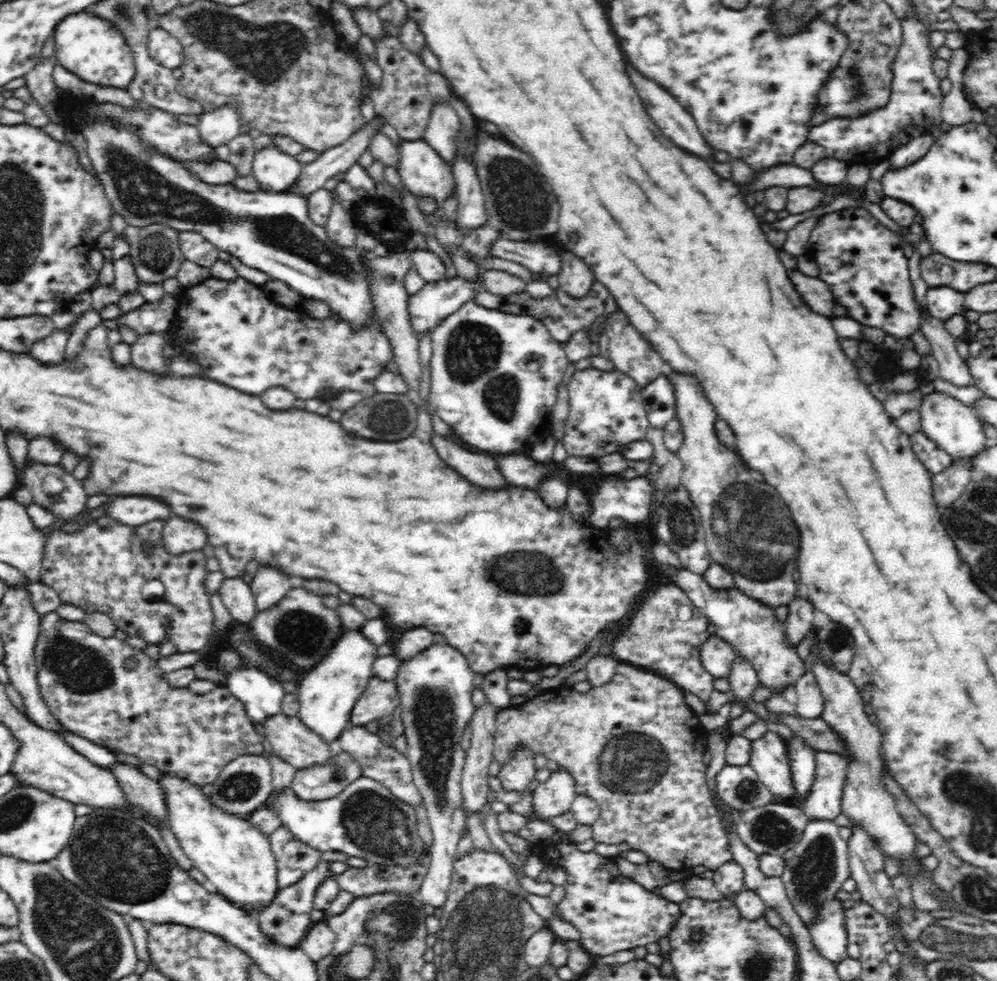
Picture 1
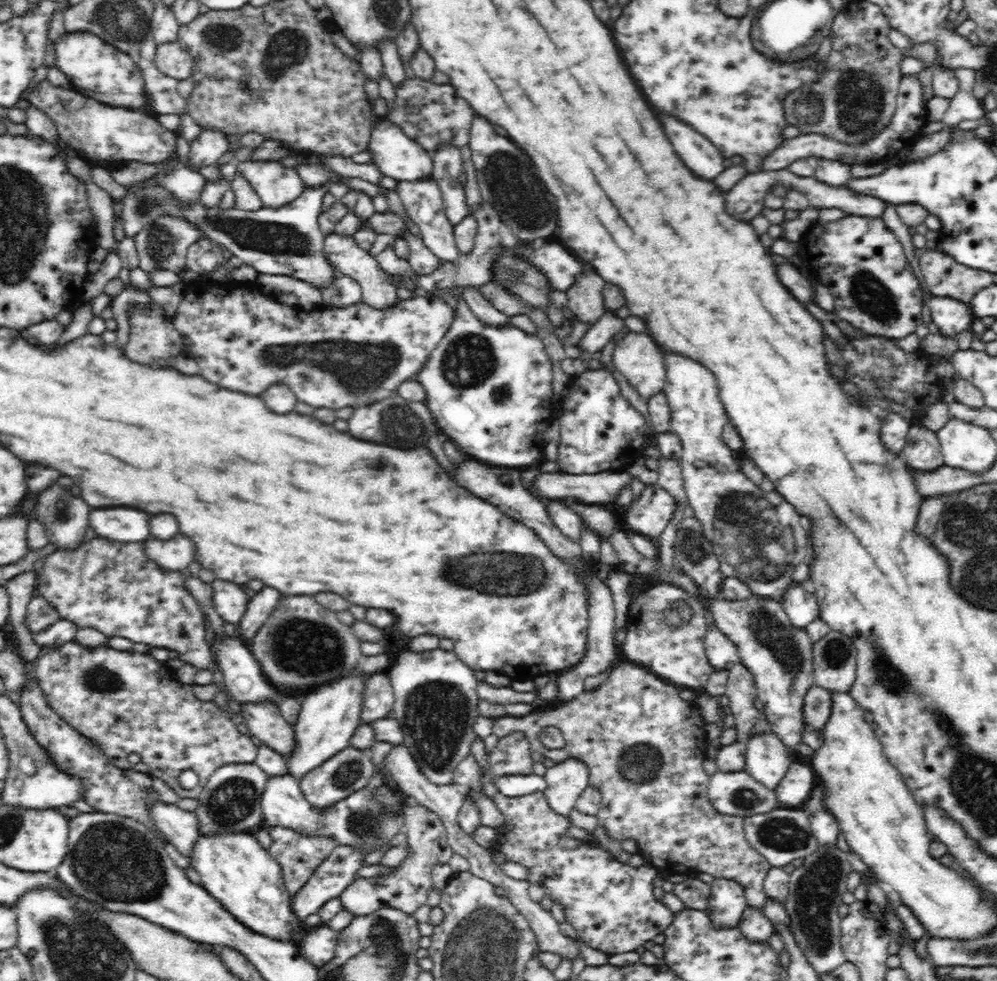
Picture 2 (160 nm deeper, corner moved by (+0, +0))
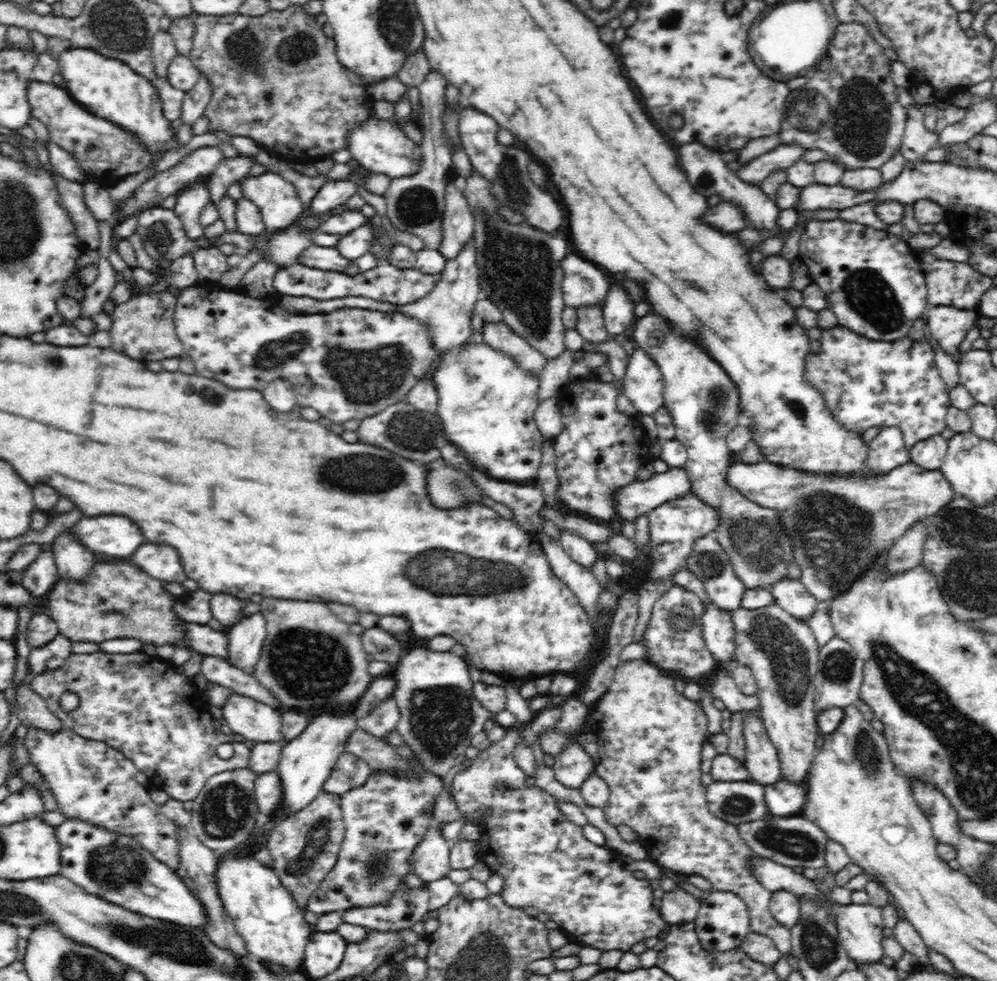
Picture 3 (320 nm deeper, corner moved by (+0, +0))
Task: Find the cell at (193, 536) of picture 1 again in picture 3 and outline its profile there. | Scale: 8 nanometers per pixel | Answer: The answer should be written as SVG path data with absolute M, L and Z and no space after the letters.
M142 543L131 555L134 556L135 563L150 574L150 577L166 580L166 583L180 584L187 579L179 554L176 554L172 546Z

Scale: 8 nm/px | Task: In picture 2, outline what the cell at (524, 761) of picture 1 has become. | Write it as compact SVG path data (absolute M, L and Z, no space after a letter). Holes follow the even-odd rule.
M518 731L502 737L496 747L486 753L488 764L481 771L482 792L491 796L505 816L504 823L495 828L492 850L502 852L510 862L528 868L527 880L541 884L546 896L562 904L565 922L576 929L578 938L588 947L608 956L636 951L648 940L664 933L676 915L652 893L652 882L659 870L647 863L632 867L617 861L609 851L590 840L570 838L566 830L572 825L571 819L554 812L543 793L524 796L499 794L493 786L496 777L533 772L532 751L526 735ZM564 868L568 868L568 874L564 874Z

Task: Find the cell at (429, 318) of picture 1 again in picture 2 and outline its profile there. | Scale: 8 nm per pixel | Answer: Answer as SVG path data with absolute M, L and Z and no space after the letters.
M210 286L206 290L194 290L194 292L188 292L184 296L184 300L178 305L176 314L171 319L174 327L182 337L183 346L186 346L188 354L192 356L192 359L199 366L200 374L206 376L206 380L222 386L222 388L228 388L232 392L244 392L244 394L262 394L269 386L273 384L285 384L292 389L292 392L298 398L298 402L304 402L304 404L310 404L314 408L330 408L330 410L340 410L344 406L366 406L366 404L374 404L374 402L380 402L384 398L390 398L396 393L396 388L402 384L402 382L410 381L413 377L422 370L424 364L426 364L427 357L430 356L430 352L434 350L442 337L448 332L450 324L455 318L455 313L452 312L452 308L448 304L444 304L442 300L434 300L434 298L426 298L426 296L420 296L420 298L414 298L414 300L406 300L406 302L397 302L392 307L386 309L377 309L367 305L360 301L358 304L351 304L344 308L330 307L330 310L322 310L322 312L314 311L302 311L294 310L293 307L289 307L284 303L280 303L275 296L264 295L261 291L254 286L249 288L216 288L216 286Z

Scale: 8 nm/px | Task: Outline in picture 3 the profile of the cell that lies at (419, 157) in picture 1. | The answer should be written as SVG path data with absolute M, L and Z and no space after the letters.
M369 118L354 128L348 136L348 148L354 160L374 173L386 174L391 179L402 179L416 174L423 163L421 145L404 135L404 131L393 121Z

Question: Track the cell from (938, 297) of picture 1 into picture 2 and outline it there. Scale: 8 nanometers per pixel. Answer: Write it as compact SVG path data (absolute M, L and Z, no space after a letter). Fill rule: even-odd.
M931 296L929 302L932 322L938 326L941 334L955 336L971 329L976 316L964 301L958 302L950 296ZM952 298L952 300L950 300Z

